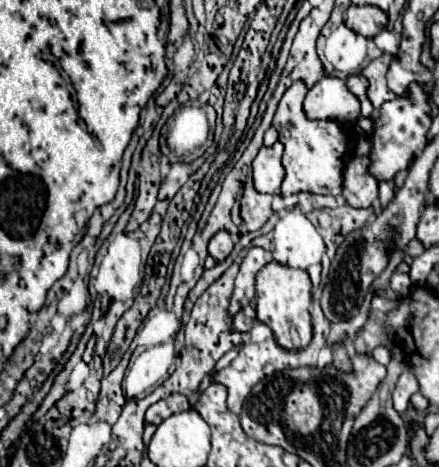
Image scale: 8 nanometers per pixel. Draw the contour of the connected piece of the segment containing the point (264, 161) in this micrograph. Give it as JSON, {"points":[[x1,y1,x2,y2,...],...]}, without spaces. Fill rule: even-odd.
{"points":[[277,141,271,147,261,147,253,161,253,181,257,191,261,193,279,193,285,177,285,169,281,165,283,145]]}

